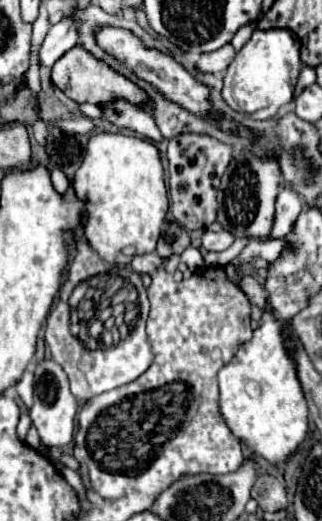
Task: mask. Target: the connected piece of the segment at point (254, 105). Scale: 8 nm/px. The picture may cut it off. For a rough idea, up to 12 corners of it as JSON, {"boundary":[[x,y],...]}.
{"boundary":[[256,29],[222,97],[252,119],[292,101],[300,41]]}

